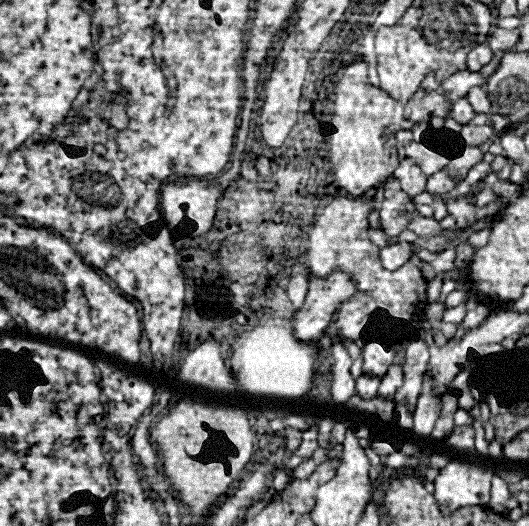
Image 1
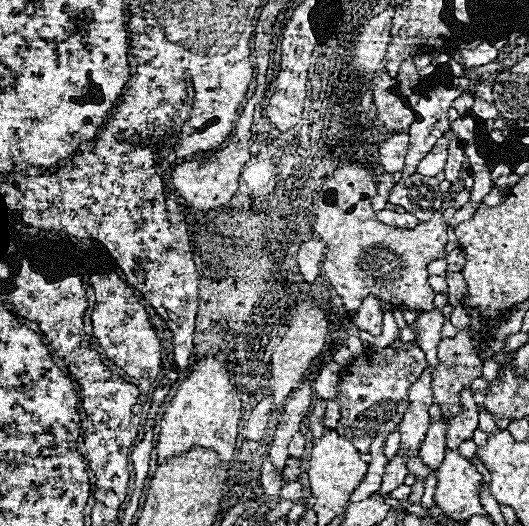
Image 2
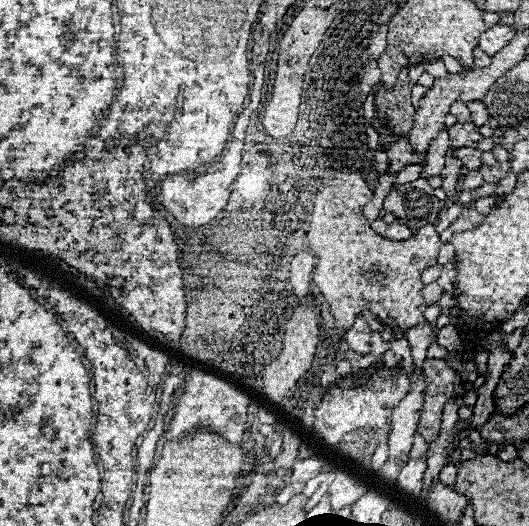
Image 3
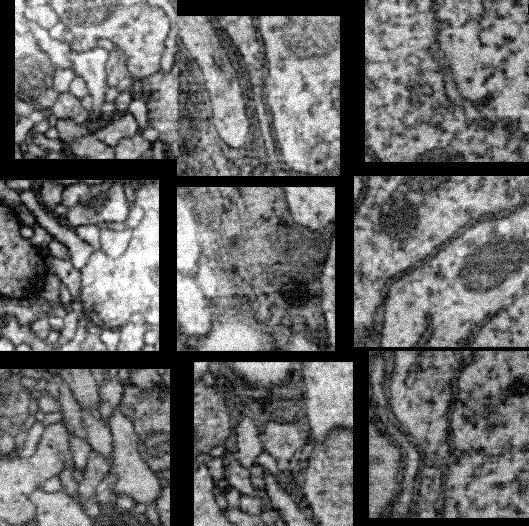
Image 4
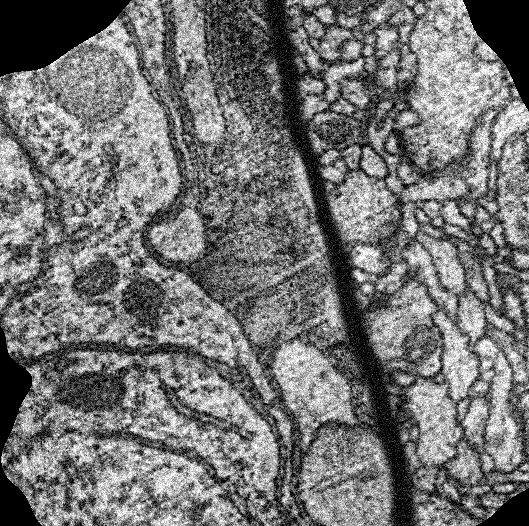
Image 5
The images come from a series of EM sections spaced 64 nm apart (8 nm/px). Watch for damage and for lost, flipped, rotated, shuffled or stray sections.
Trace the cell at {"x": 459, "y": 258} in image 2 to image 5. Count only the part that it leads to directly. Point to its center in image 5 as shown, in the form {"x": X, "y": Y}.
{"x": 408, "y": 172}

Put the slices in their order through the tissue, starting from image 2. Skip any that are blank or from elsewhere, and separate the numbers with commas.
2, 3, 5, 4, 1

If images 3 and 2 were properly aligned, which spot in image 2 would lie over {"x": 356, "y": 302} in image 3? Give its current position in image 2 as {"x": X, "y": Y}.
{"x": 365, "y": 289}

